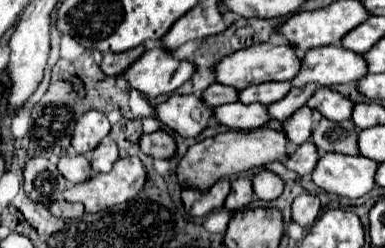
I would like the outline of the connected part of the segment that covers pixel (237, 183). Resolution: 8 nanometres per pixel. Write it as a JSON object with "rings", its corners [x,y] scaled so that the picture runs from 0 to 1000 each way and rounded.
{"rings":[[[623,706],[618,722],[603,730],[603,762],[597,762],[597,786],[587,794],[587,819],[582,835],[592,851],[623,851],[634,835],[649,827],[655,810],[655,722],[644,706]]]}

